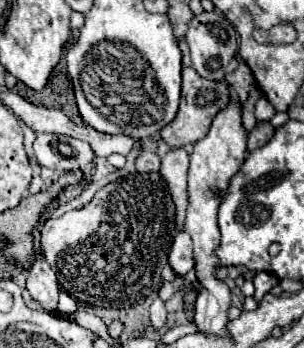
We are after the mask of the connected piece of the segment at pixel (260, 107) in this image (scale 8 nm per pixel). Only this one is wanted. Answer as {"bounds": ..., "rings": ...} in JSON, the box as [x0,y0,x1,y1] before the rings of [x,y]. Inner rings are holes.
{"bounds":[255,98,276,121],"rings":[[[266,98],[265,102],[262,101],[264,100],[261,99],[257,101],[255,105],[255,117],[258,121],[270,121],[271,118],[275,115],[276,111]]]}

